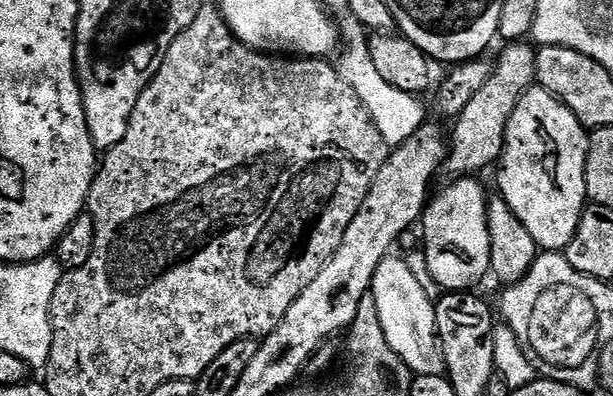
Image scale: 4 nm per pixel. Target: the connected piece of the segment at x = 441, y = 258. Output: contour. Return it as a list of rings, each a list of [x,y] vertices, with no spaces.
[[[455,178],[448,188],[428,199],[421,217],[423,245],[421,251],[427,258],[429,274],[447,292],[465,292],[474,289],[475,283],[491,270],[491,243],[487,222],[486,192],[475,178]]]

